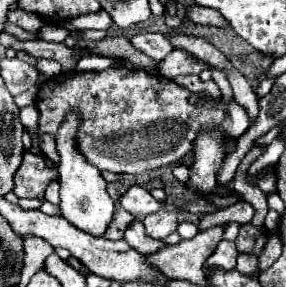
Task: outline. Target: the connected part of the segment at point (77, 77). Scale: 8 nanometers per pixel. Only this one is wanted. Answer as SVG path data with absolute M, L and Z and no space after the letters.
M107 69L101 73L81 73L81 71L67 71L59 73L53 79L47 79L37 93L35 107L39 111L39 135L51 135L55 137L61 123L65 121L65 115L77 113L79 115L79 129L75 135L77 149L85 155L85 159L95 165L99 171L113 171L113 173L147 173L159 167L167 167L183 159L187 153L193 151L195 141L199 137L199 131L207 129L221 129L223 137L227 141L237 141L247 129L247 113L239 109L237 103L223 105L221 99L217 101L215 109L195 109L195 105L189 103L189 93L185 87L179 87L175 81L153 77L147 73L119 73L119 69Z

